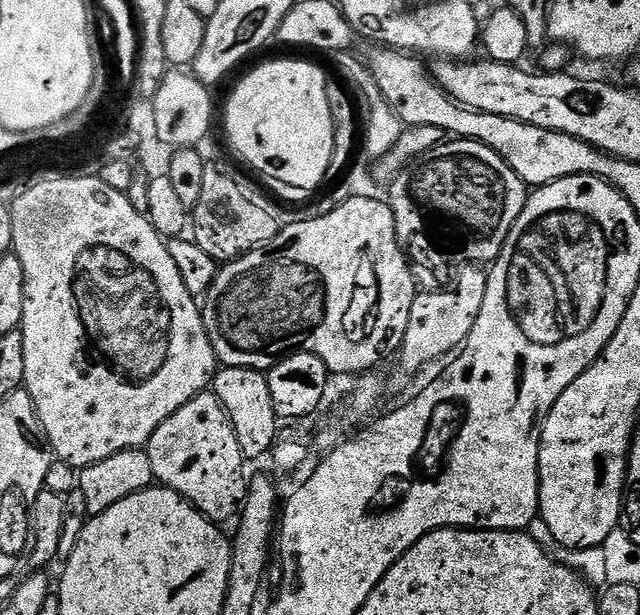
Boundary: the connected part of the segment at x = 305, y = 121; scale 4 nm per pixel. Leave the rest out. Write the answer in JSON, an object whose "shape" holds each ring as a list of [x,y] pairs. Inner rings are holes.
{"shape":[[[277,59],[274,63],[265,63],[262,67],[257,67],[233,92],[229,95],[229,104],[225,107],[225,131],[229,134],[229,143],[258,171],[261,175],[266,175],[269,179],[274,179],[277,183],[282,183],[285,187],[294,187],[297,191],[313,191],[321,182],[325,175],[330,174],[331,153],[335,149],[335,129],[333,128],[333,118],[331,117],[331,105],[327,97],[327,75],[323,73],[313,63],[308,63],[305,59]]]}

